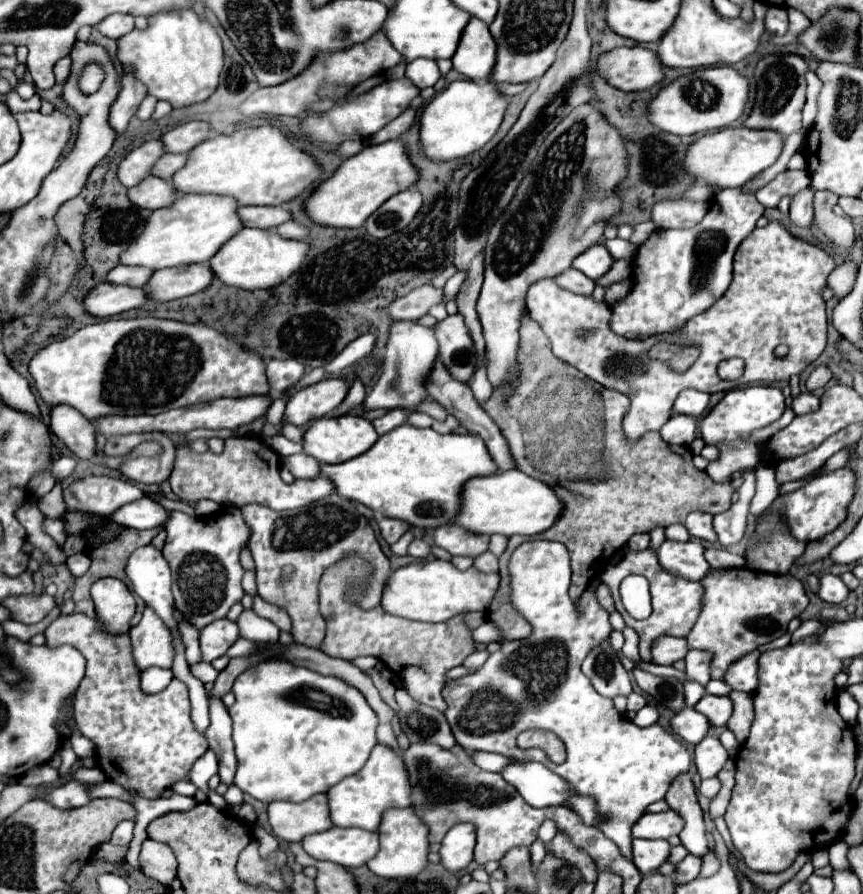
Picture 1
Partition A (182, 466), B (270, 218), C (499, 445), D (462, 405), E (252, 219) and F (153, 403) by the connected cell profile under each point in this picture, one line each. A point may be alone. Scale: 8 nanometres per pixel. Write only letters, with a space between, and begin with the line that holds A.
A
B E
C D
F

